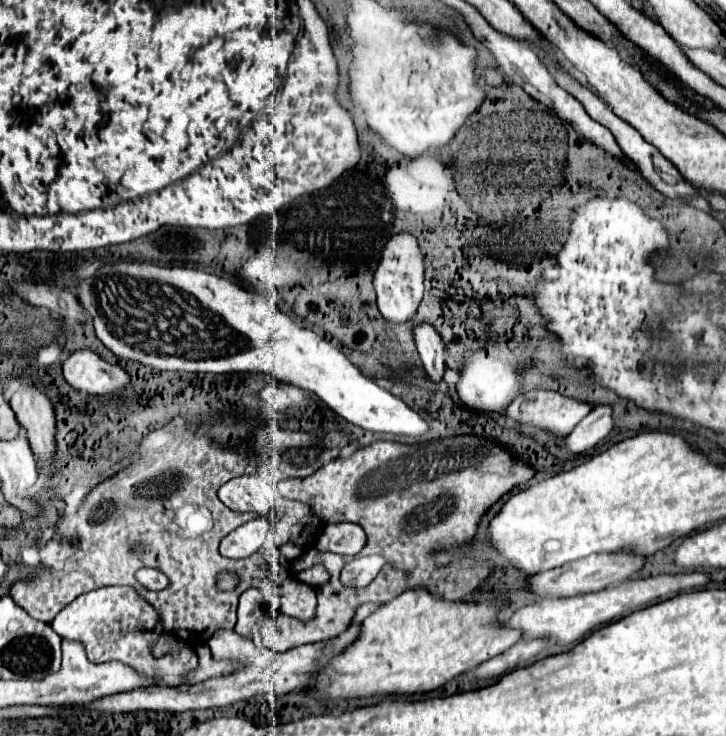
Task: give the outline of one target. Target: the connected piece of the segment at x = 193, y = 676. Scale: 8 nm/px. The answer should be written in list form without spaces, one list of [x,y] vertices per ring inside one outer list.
[[[198,645],[196,651],[198,651],[198,669],[184,675],[186,685],[196,685],[200,681],[206,681],[208,677],[220,677],[236,669],[236,661],[214,661],[208,645]]]

